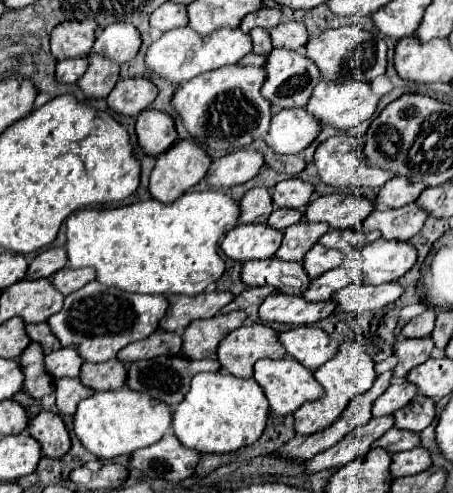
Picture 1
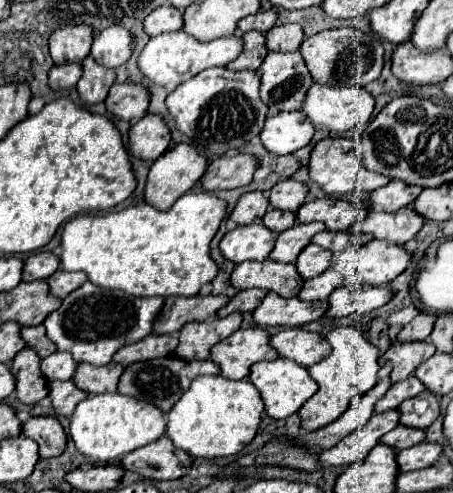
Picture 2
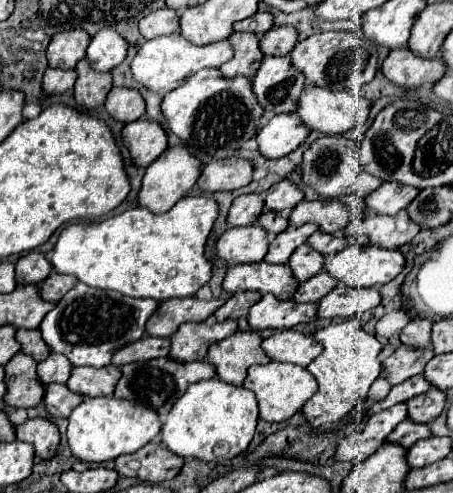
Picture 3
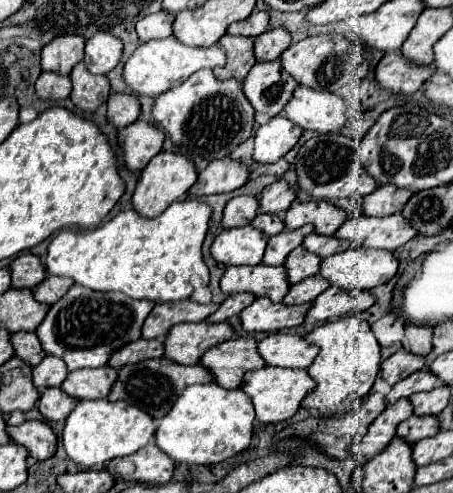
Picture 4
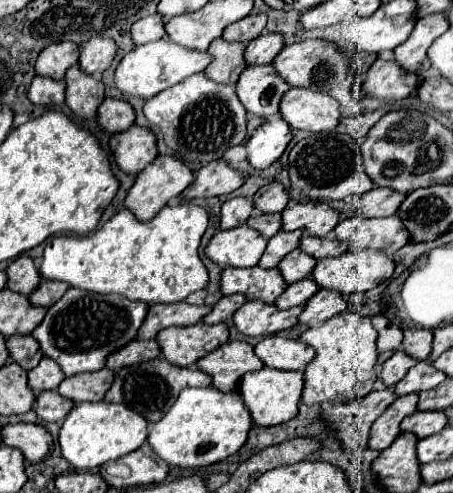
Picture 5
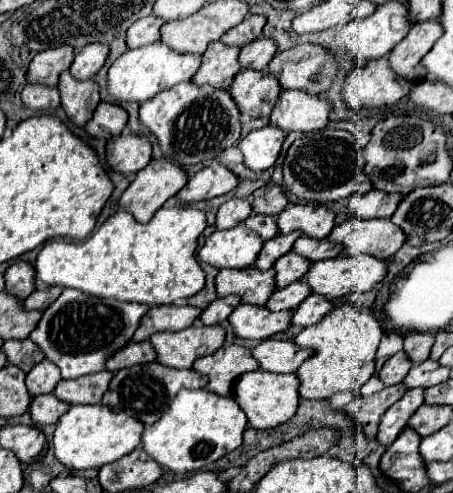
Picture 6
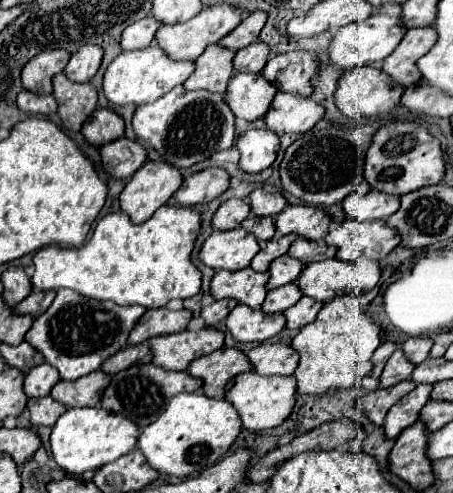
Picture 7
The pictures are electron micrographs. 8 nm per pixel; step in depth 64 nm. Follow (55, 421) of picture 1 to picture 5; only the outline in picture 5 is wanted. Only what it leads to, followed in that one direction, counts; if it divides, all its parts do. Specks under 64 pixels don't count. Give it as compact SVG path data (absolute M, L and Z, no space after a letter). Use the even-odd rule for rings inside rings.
M8 424L2 428L2 444L18 448L28 462L40 462L52 444L52 436L40 424Z

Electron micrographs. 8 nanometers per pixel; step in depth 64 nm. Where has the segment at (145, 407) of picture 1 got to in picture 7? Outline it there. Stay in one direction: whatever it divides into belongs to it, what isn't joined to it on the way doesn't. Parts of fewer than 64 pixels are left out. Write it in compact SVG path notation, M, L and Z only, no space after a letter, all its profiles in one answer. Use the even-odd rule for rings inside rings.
M100 406L66 410L56 420L50 434L54 460L70 476L84 474L88 470L98 470L100 466L118 460L120 456L134 450L136 440L138 440L138 426L132 424L132 420L124 420L124 416L106 412Z

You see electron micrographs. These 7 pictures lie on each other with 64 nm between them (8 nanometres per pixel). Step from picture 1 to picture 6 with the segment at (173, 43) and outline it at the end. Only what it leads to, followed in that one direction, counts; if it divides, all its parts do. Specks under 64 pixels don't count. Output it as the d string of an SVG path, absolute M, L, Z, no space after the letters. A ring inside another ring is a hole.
M156 42L144 48L126 50L108 70L108 92L118 102L146 102L152 100L158 92L172 88L180 82L190 80L200 68L200 56L188 56L172 52L166 44Z

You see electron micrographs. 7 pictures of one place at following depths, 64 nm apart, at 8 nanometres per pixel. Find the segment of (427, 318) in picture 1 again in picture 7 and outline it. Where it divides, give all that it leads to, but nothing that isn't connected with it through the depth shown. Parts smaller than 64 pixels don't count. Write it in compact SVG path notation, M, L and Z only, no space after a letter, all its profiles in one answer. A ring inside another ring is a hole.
M408 338L404 344L402 344L402 350L406 354L406 358L412 362L412 364L420 364L428 358L430 350L432 350L432 338Z

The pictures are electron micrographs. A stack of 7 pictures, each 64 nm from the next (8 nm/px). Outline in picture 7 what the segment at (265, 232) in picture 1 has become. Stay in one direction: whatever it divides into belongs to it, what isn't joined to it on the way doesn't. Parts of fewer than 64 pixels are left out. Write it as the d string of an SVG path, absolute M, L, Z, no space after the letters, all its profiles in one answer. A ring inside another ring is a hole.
M244 228L212 232L198 254L200 262L218 270L242 270L258 254L258 240ZM214 264L214 266L212 266Z

